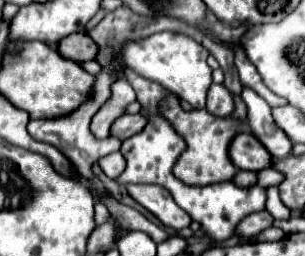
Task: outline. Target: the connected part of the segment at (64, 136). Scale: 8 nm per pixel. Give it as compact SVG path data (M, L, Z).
M99 50L97 62L103 66L103 72L97 76L97 82L95 82L95 86L93 86L91 98L89 98L79 110L75 110L75 114L69 114L67 118L53 118L53 120L31 120L29 126L27 126L27 130L29 130L29 134L31 134L35 140L47 142L47 144L55 146L57 150L61 150L61 152L73 162L73 166L79 170L79 174L81 174L85 180L91 182L95 194L97 194L99 198L107 198L109 192L105 190L102 182L93 174L92 166L99 158L103 158L103 156L107 156L107 154L111 154L111 152L117 152L123 142L121 142L119 138L113 138L113 136L111 136L111 138L105 138L105 140L97 140L97 138L91 134L89 125L94 114L101 108L101 104L109 98L109 94L111 94L109 86L113 84L113 72L115 72L115 70L121 70L121 66L117 64L117 60L115 60L111 54L107 54L107 52L103 52L103 50Z

